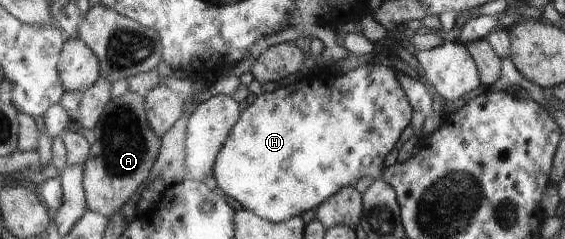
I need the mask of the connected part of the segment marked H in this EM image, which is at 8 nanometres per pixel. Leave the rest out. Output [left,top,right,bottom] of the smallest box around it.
[213,62,412,223]

